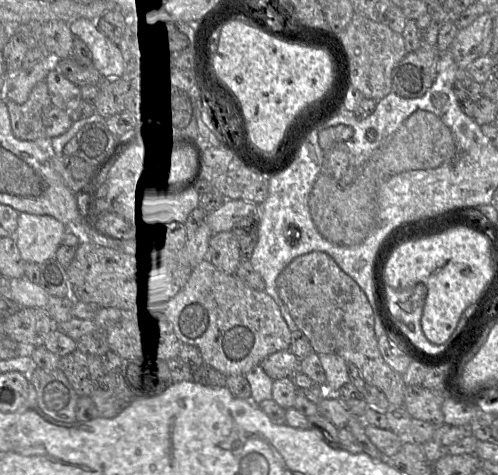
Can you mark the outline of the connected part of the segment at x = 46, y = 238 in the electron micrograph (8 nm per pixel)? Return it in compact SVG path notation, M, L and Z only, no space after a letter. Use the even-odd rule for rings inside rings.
M19 213L15 239L22 259L38 265L55 259L66 232L65 225L54 217Z

